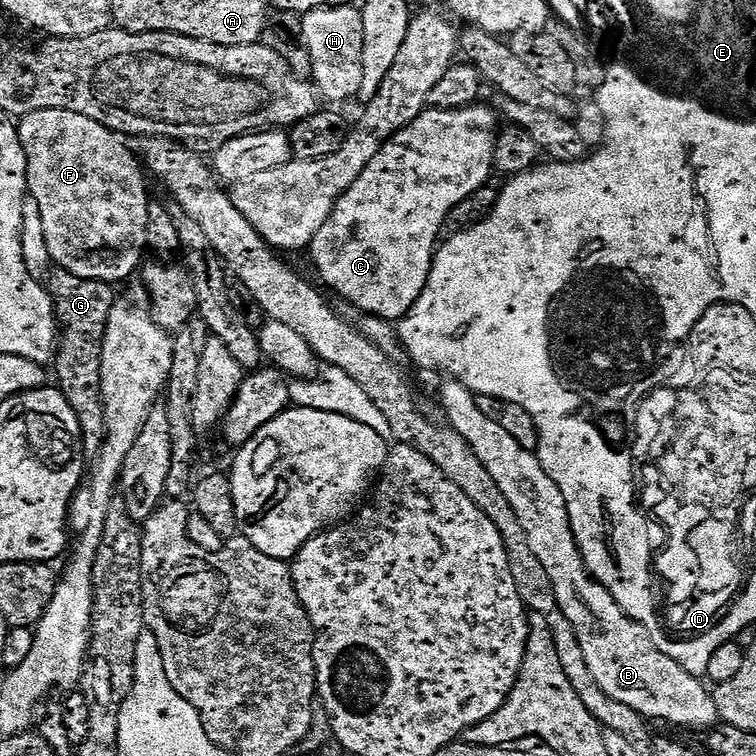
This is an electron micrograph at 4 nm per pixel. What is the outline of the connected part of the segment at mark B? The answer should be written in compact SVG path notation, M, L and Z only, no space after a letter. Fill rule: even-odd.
M448 384L440 388L440 400L448 415L447 423L466 438L470 450L478 454L478 462L490 470L490 478L494 478L494 482L498 482L498 490L506 494L506 502L514 506L518 522L522 522L526 529L530 550L534 550L538 562L542 562L550 577L550 586L554 586L554 598L558 598L562 614L570 618L570 626L574 626L574 634L578 634L582 655L586 657L586 666L590 666L590 674L594 674L594 682L598 682L614 702L622 702L622 706L638 710L638 714L649 722L665 720L668 724L681 724L684 728L715 728L720 715L715 695L704 689L705 681L678 666L674 658L662 654L662 650L654 646L650 634L646 634L646 626L627 616L622 606L618 606L616 599L584 565L584 554L571 529L566 498L562 498L562 490L558 490L554 478L546 474L539 455L523 449L503 429L499 419L492 417L491 420L480 409L481 401L470 389Z

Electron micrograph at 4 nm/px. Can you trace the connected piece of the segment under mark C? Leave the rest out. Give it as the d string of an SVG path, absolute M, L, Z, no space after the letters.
M477 102L470 108L446 110L445 112L437 108L428 108L421 112L418 118L414 118L414 122L410 122L410 126L406 126L402 130L395 132L382 146L382 150L378 150L378 154L374 154L374 158L370 158L370 166L366 166L366 170L362 170L362 174L358 174L358 178L342 194L342 198L338 198L338 202L334 206L330 218L324 223L322 230L318 230L318 234L314 234L310 245L312 264L316 267L317 274L320 275L321 281L319 280L319 283L329 293L331 293L330 291L337 292L341 296L339 298L341 301L351 304L353 308L357 308L360 312L369 312L371 316L377 316L383 320L393 322L400 321L412 309L414 302L418 302L418 298L426 286L428 275L432 269L432 257L436 255L438 241L441 239L440 231L443 230L444 223L447 222L452 208L458 207L463 200L470 199L487 182L488 175L493 175L494 172L496 138L498 135L498 123L496 124L496 120L498 121L498 116L492 108L491 110L483 108L482 105L483 103Z

